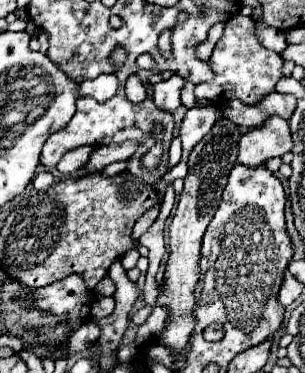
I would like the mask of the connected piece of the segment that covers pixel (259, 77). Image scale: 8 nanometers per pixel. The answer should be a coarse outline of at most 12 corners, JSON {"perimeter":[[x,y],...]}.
{"perimeter":[[251,16],[217,40],[215,78],[197,98],[255,104],[275,90],[283,58],[261,46]]}

